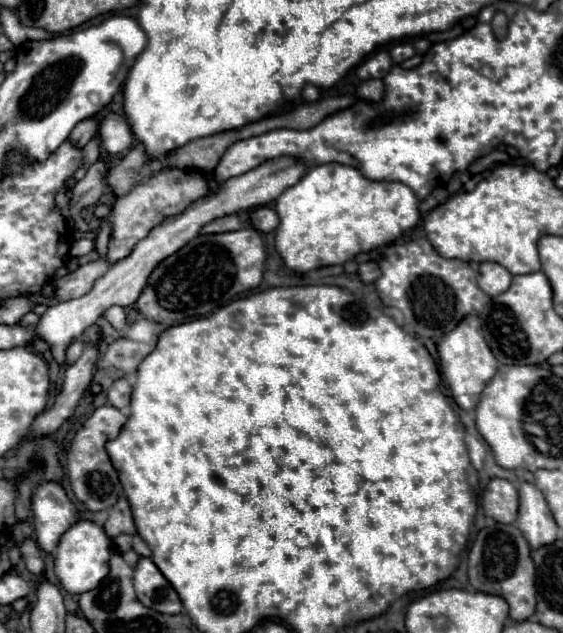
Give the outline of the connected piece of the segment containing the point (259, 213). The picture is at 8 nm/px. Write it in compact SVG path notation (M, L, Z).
M258 207L250 211L250 221L254 225L254 229L262 231L262 233L270 233L278 227L278 215L274 213L272 207Z

